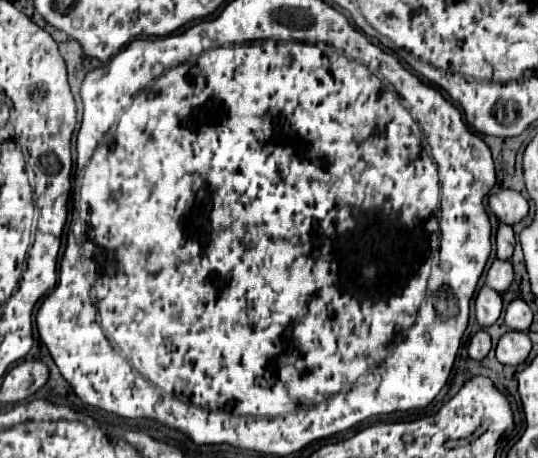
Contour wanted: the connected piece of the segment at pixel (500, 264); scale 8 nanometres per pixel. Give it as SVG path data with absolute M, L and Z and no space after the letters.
M495 260L487 272L487 286L503 294L513 282L513 266L505 260Z

